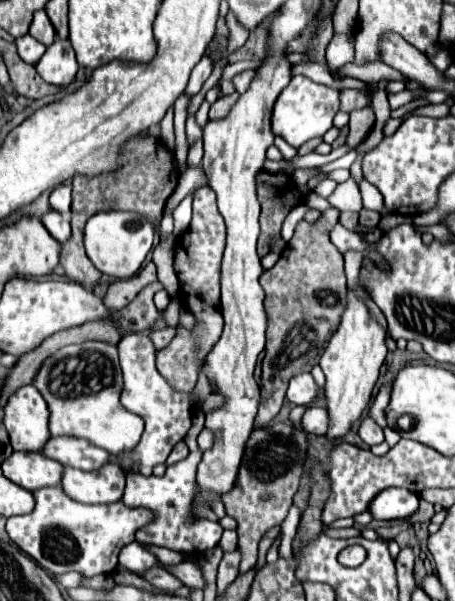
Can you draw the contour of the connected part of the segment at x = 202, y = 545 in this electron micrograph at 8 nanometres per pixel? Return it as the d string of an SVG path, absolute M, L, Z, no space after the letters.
M196 410L194 412L194 420L192 420L192 428L188 432L188 436L184 438L190 454L168 466L164 476L142 476L142 474L130 474L126 476L126 490L122 496L122 502L132 506L132 508L150 508L156 512L156 520L146 528L146 532L138 532L136 540L142 544L154 544L154 546L164 546L188 556L202 556L206 550L212 550L218 546L220 536L222 536L222 526L218 522L210 522L210 520L196 520L192 516L192 500L198 492L198 482L196 482L196 466L202 458L202 450L196 444L196 436L200 434L200 430L204 428L204 412Z

